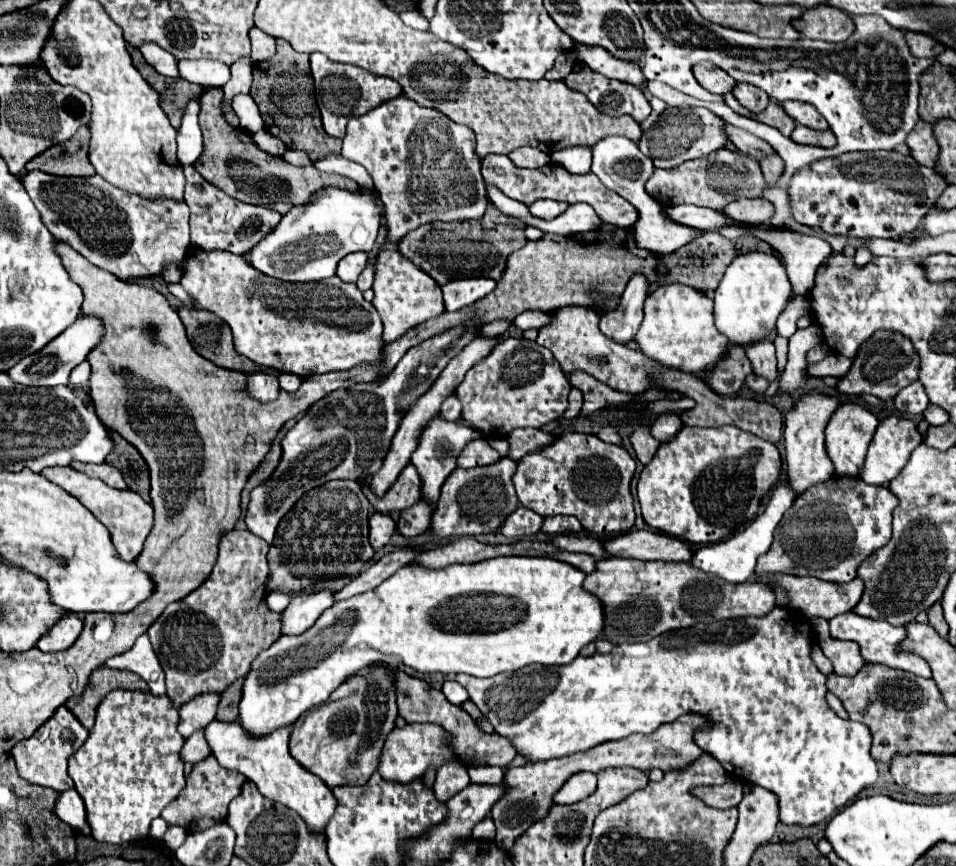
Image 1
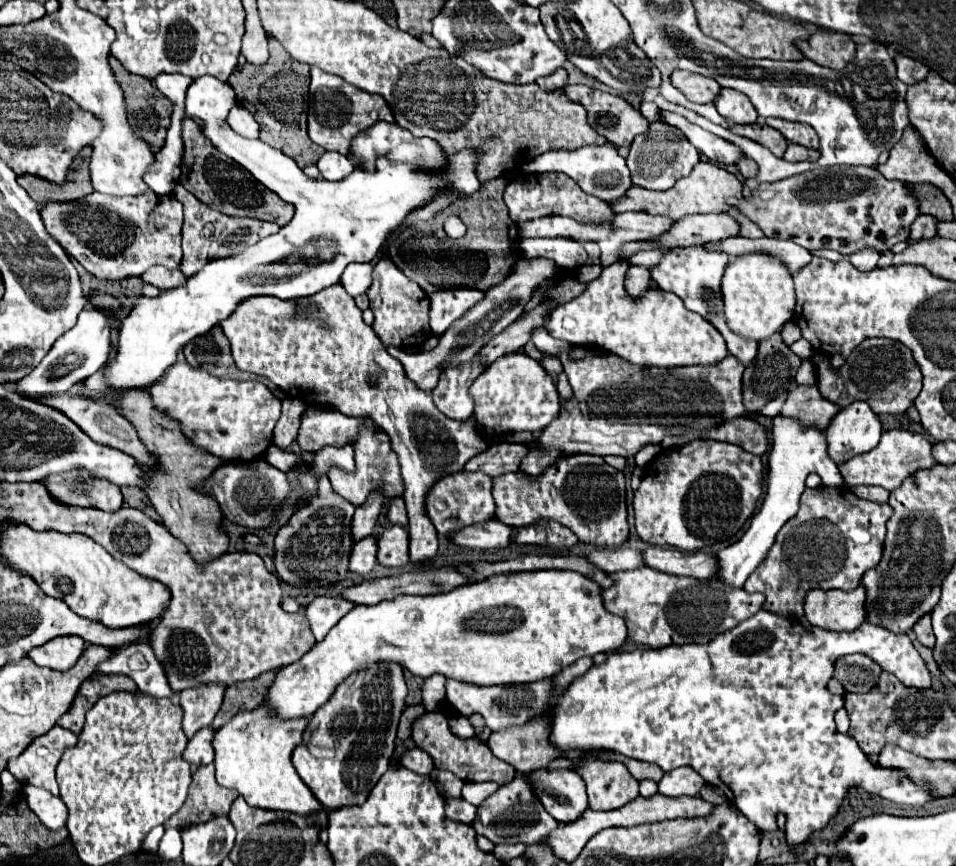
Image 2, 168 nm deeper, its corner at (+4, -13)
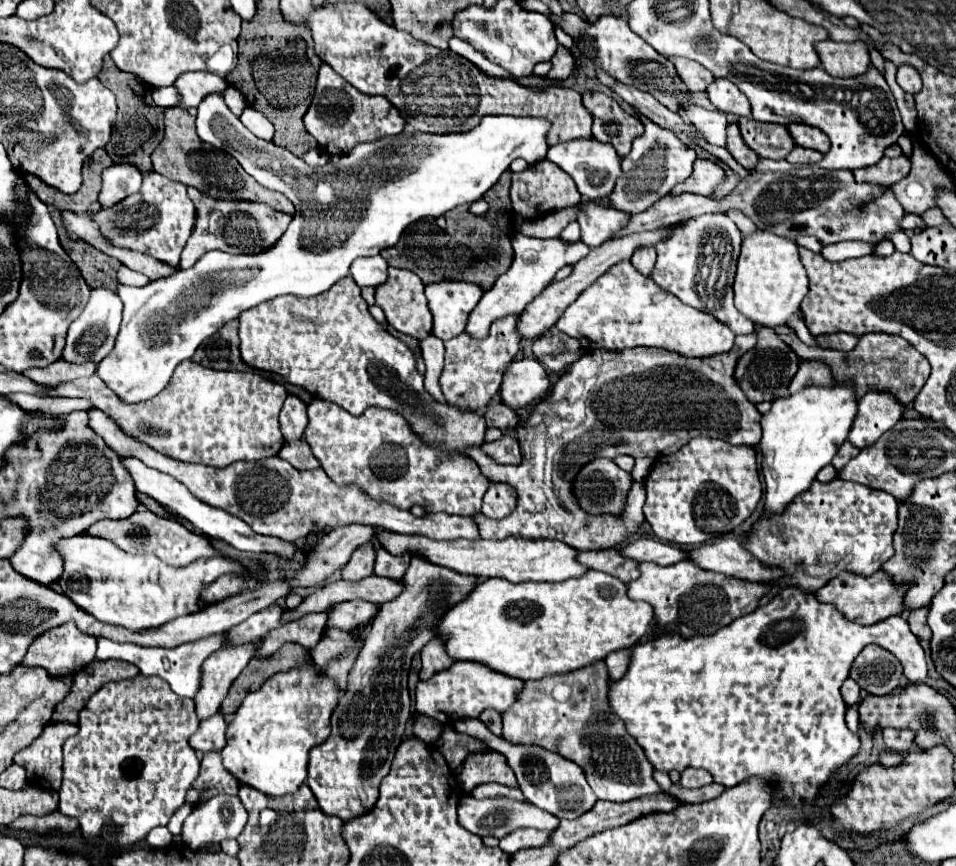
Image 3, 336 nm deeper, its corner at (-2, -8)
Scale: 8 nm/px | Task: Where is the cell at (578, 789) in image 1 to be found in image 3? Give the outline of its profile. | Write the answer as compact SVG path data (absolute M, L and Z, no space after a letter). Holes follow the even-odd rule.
M461 718L457 722L453 722L453 727L458 732L475 734L477 738L483 738L491 748L501 752L507 758L509 766L513 768L521 792L525 794L527 802L531 802L533 806L537 806L557 818L573 820L573 818L579 818L581 814L589 812L593 808L593 804L597 802L591 786L585 780L583 770L575 762L571 762L555 752L549 752L541 746L533 746L533 744L519 746L513 742L507 742L505 738L491 734L491 730L479 718Z

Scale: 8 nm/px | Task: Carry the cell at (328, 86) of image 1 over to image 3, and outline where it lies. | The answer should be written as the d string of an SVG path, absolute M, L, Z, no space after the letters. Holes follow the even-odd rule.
M321 64L313 102L303 116L305 130L317 140L317 144L329 154L347 154L359 142L373 142L375 138L401 134L405 120L399 110L387 102L387 98L359 94L349 82L345 82L331 66Z

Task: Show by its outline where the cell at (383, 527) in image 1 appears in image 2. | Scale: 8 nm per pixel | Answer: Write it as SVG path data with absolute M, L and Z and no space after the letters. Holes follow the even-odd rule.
M369 535L355 543L353 555L349 561L349 569L359 575L367 575L367 573L371 573L375 563L377 563L377 541L375 541L375 537Z

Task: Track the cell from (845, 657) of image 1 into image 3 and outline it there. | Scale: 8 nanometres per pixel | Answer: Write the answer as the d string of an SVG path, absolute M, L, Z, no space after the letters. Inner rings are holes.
M869 644L855 658L851 668L851 678L873 696L885 696L895 692L901 684L901 676L901 662L877 644Z

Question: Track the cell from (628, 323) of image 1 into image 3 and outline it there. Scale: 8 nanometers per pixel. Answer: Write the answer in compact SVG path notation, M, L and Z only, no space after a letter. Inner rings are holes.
M637 248L631 256L631 262L643 276L651 276L655 264L655 248Z

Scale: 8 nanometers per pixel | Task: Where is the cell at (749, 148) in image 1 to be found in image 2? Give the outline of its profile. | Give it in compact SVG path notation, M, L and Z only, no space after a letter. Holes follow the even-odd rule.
M661 111L661 119L673 127L679 127L687 139L691 139L691 143L703 153L707 155L711 161L715 163L721 163L721 165L735 165L743 153L737 145L733 145L731 141L723 139L723 137L717 137L709 131L703 131L701 127L689 123L685 117L681 115L675 115L675 113L667 113L667 111Z

